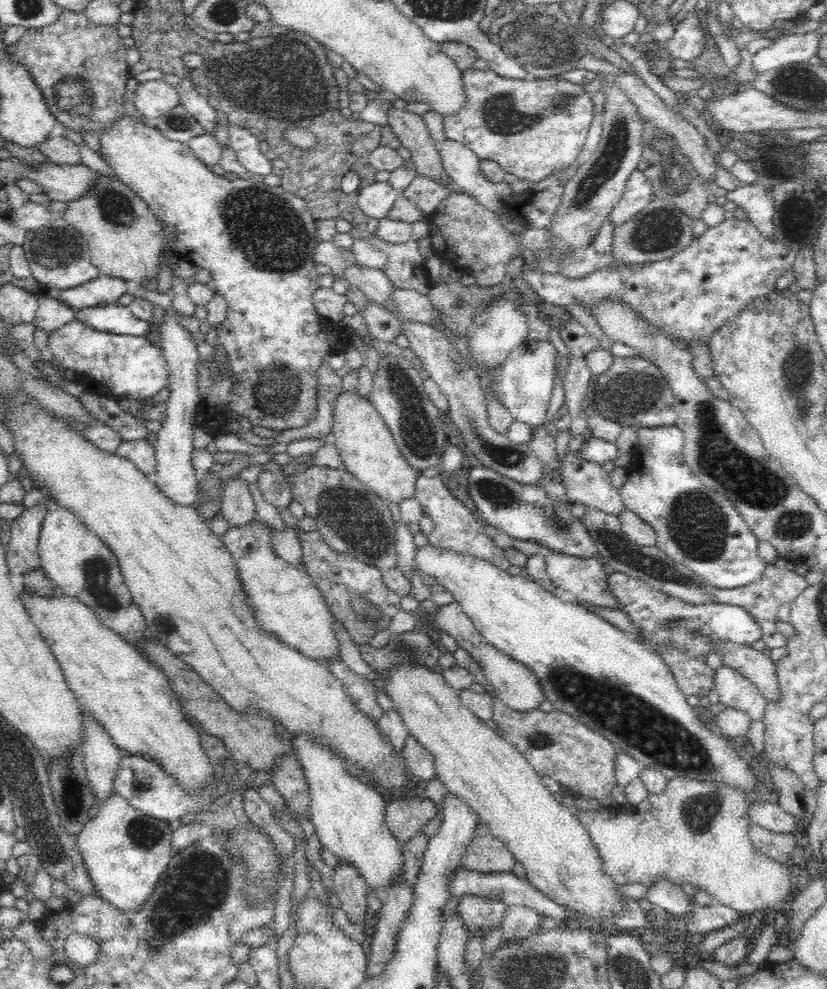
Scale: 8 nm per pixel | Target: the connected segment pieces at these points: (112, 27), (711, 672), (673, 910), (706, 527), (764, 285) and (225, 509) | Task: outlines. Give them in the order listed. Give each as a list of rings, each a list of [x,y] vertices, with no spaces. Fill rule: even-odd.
[[[61,10],[56,20],[38,26],[38,28],[26,29],[15,45],[8,46],[13,53],[13,58],[23,62],[32,73],[36,85],[44,94],[52,115],[57,124],[66,125],[68,128],[78,131],[96,131],[98,134],[105,132],[120,116],[124,115],[124,94],[127,91],[129,73],[128,56],[129,43],[117,29],[115,24],[94,24],[84,11]]]
[[[614,572],[607,576],[618,610],[636,626],[640,642],[660,655],[672,671],[678,687],[692,706],[714,691],[715,670],[708,666],[707,654],[714,653],[722,644],[751,647],[761,639],[761,629],[753,617],[738,606],[722,604],[692,605],[672,595],[652,589],[648,582]]]
[[[658,876],[650,886],[648,886],[647,895],[648,900],[654,906],[664,908],[666,912],[670,912],[672,916],[678,918],[689,918],[690,915],[690,897],[680,887],[679,884]]]
[[[676,425],[669,427],[639,428],[633,457],[627,468],[628,480],[619,490],[624,506],[635,512],[657,534],[655,545],[676,564],[691,569],[706,585],[718,589],[748,586],[764,573],[767,564],[758,552],[762,541],[748,526],[744,517],[728,500],[728,497],[702,484],[699,476],[685,463],[683,457],[683,432]]]
[[[730,217],[720,226],[710,227],[707,232],[685,248],[677,252],[672,258],[649,263],[643,269],[630,271],[616,271],[616,269],[602,269],[593,272],[581,279],[566,279],[560,273],[540,272],[524,264],[520,276],[526,284],[537,292],[537,296],[550,304],[568,306],[574,302],[582,304],[586,310],[592,310],[592,304],[596,304],[604,296],[613,296],[617,300],[623,300],[632,308],[635,308],[644,318],[654,326],[663,330],[672,340],[678,343],[694,342],[698,338],[710,338],[716,328],[734,318],[742,308],[752,304],[758,296],[767,296],[769,292],[776,290],[776,281],[786,273],[793,270],[795,263],[794,250],[790,250],[782,241],[762,236],[749,221]]]
[[[239,474],[228,478],[224,483],[221,511],[231,527],[246,524],[255,514],[256,503],[252,499],[249,485],[250,482],[241,479]]]

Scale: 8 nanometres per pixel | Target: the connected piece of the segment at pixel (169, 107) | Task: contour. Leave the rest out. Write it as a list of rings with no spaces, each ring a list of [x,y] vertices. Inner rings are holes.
[[[162,79],[140,83],[135,94],[134,105],[138,113],[152,127],[157,125],[160,118],[180,105],[177,88]]]

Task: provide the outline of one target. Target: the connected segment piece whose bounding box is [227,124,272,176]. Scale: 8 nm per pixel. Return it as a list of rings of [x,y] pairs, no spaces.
[[[228,124],[227,130],[229,133],[230,145],[234,151],[238,162],[246,171],[252,174],[260,174],[266,176],[270,174],[272,161],[267,160],[260,152],[257,136],[253,136],[249,130]]]

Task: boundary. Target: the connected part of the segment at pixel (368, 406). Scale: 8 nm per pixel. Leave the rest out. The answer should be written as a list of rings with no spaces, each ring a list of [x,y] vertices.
[[[356,387],[352,390],[342,388],[342,392],[336,396],[334,401],[331,433],[333,434],[331,443],[338,449],[345,469],[353,474],[364,485],[364,488],[371,490],[394,508],[402,500],[415,496],[415,484],[420,473],[412,468],[412,465],[402,456],[391,430],[374,408],[368,394],[361,395]]]

